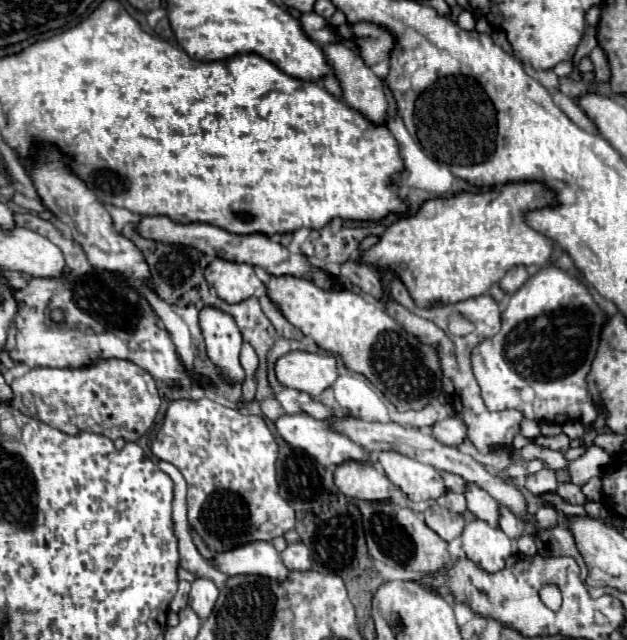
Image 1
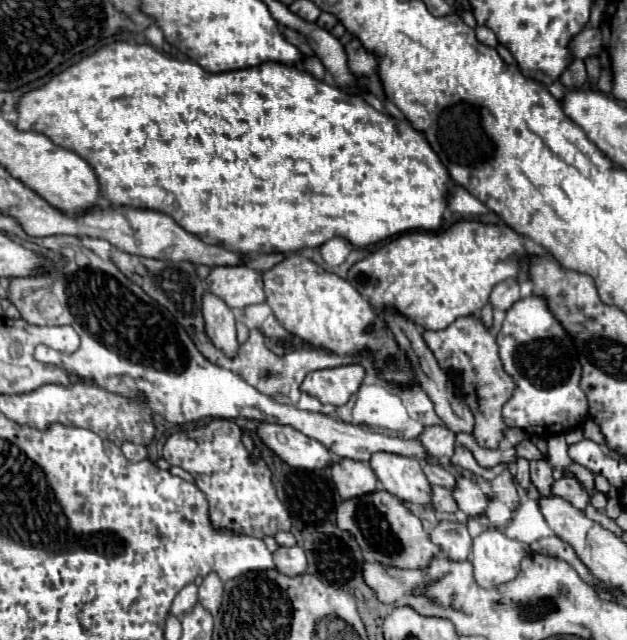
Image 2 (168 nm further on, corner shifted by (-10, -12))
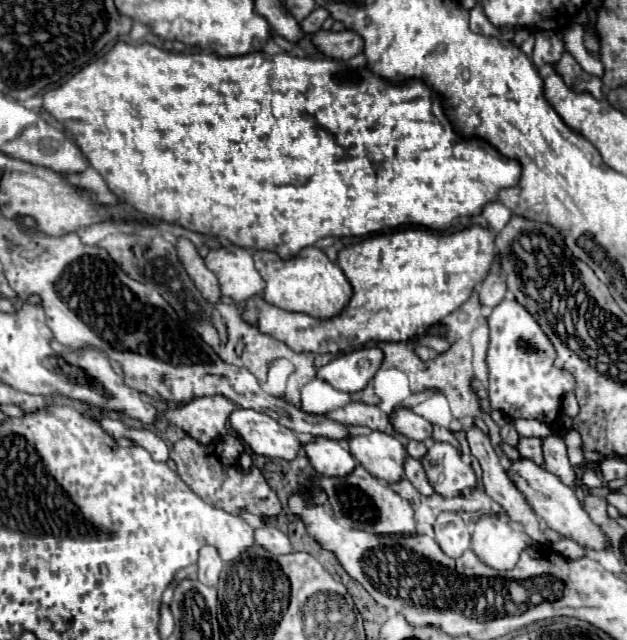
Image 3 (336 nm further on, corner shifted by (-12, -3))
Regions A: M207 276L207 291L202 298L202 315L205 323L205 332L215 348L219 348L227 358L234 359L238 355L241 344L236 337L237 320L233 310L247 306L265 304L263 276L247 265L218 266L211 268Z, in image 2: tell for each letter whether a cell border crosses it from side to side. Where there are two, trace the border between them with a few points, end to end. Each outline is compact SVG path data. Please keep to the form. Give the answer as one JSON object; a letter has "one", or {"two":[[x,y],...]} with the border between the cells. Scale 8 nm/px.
{"A":{"two":[[207,291],[209,290],[220,297],[233,309]]}}

